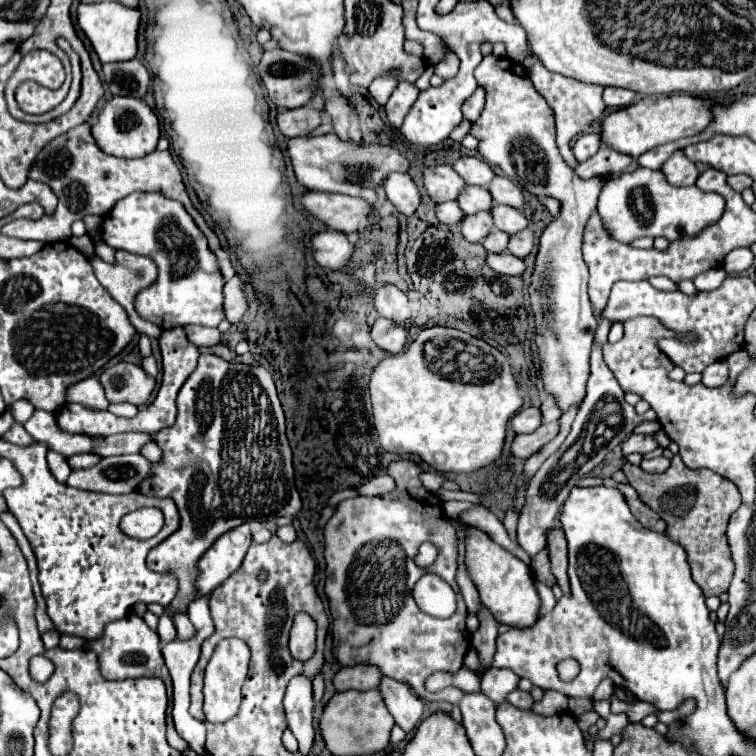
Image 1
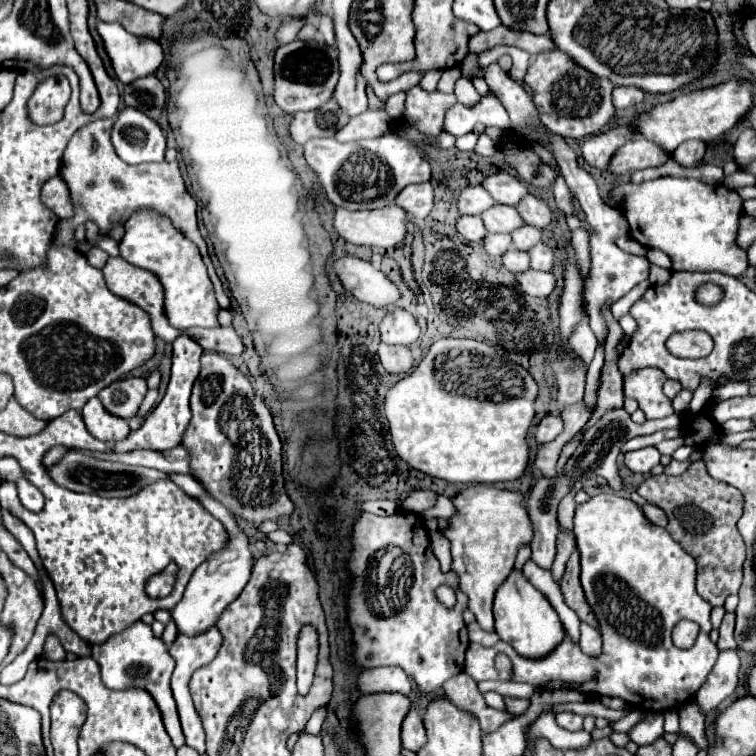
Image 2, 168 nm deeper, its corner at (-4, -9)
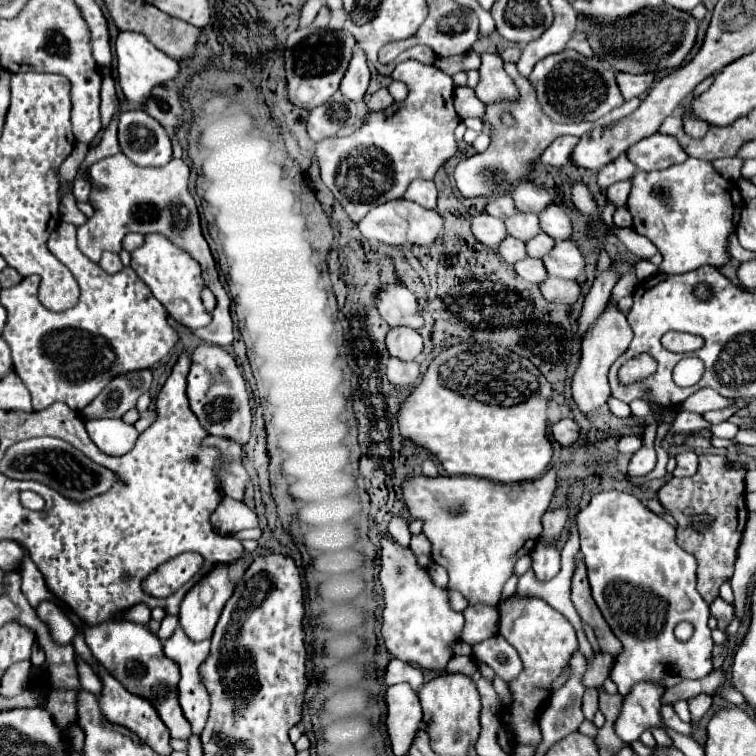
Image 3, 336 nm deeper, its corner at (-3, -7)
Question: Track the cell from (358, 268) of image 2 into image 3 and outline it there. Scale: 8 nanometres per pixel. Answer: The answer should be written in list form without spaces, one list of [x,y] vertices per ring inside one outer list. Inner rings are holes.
[[[401,284],[381,286],[375,296],[375,306],[391,328],[411,326],[419,330],[423,326],[423,316],[419,312],[417,298]]]

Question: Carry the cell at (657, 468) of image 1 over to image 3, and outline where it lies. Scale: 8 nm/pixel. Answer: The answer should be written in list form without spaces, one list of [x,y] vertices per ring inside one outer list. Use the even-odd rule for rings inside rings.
[[[693,450],[681,452],[675,458],[677,458],[677,466],[673,470],[673,476],[693,476],[697,472],[697,454]]]

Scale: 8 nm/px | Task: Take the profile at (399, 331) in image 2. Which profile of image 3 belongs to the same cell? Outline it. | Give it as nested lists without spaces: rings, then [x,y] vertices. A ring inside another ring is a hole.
[[[407,326],[391,328],[385,336],[385,344],[389,354],[401,360],[413,360],[423,350],[421,334],[415,328],[407,328]]]

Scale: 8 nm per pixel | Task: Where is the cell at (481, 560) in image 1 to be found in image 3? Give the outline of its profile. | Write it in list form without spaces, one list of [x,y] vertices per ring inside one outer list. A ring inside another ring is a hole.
[[[511,596],[497,604],[499,612],[499,634],[519,652],[523,660],[523,672],[515,682],[509,684],[513,692],[513,706],[503,712],[503,722],[515,730],[515,742],[523,744],[539,744],[539,710],[543,708],[551,696],[551,682],[561,674],[561,670],[569,664],[571,654],[577,650],[577,636],[569,620],[555,612],[541,598],[521,598]]]

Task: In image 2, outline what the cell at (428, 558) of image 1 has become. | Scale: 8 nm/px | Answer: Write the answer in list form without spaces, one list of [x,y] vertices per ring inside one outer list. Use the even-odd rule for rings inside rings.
[[[436,530],[432,536],[430,536],[430,542],[432,542],[432,550],[434,550],[434,556],[438,558],[440,562],[440,570],[442,572],[448,572],[450,570],[450,564],[452,564],[452,556],[450,556],[450,542],[442,536],[440,530]]]

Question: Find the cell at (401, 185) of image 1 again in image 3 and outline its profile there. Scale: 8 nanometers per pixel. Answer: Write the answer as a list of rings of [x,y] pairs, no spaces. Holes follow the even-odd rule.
[[[415,180],[415,182],[411,182],[411,186],[407,188],[403,198],[411,200],[411,202],[419,202],[423,208],[433,210],[435,202],[437,202],[435,182],[433,180]]]

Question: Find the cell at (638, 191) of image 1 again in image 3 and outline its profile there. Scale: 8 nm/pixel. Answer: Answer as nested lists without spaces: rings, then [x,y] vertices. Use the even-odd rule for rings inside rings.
[[[687,158],[667,170],[637,172],[627,200],[633,216],[633,230],[649,238],[665,258],[659,272],[683,274],[705,264],[725,266],[731,262],[727,250],[729,238],[735,234],[741,216],[741,196],[735,184],[719,176],[711,162]]]

